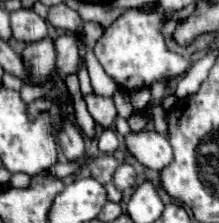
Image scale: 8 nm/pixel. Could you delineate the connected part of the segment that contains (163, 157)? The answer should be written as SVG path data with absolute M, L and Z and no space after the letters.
M122 117L116 119L116 129L120 131L120 135L124 135L124 143L126 143L128 151L148 169L162 171L164 167L168 167L172 163L172 159L174 159L172 147L168 143L168 139L164 139L156 131L134 133L134 131L130 131L126 119L122 119Z

